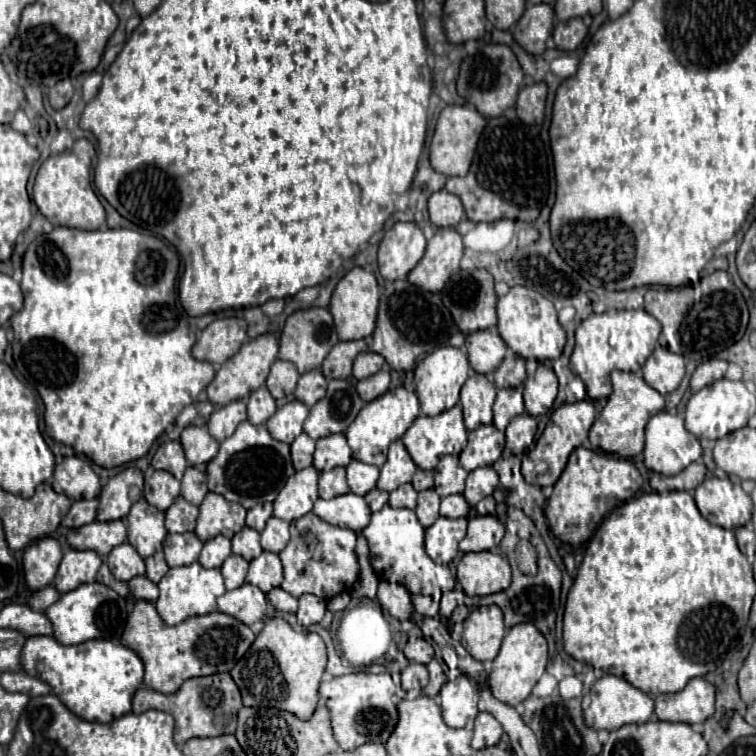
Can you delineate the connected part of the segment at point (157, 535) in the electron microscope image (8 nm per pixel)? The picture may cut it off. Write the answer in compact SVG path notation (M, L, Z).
M141 502L133 504L133 510L127 516L127 540L141 554L141 558L149 558L161 550L163 540L167 536L165 530L165 514L155 506Z

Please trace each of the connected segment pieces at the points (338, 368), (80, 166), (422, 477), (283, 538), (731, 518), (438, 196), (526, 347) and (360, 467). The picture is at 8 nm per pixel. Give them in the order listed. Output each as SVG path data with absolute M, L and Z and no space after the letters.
M353 340L353 342L339 342L333 346L333 350L327 354L321 370L325 378L349 378L353 370L353 360L359 352L367 350L365 340Z
M81 138L75 142L71 150L61 154L51 154L39 168L35 186L33 186L33 200L41 214L55 224L79 228L79 230L99 230L105 224L105 208L95 196L91 188L91 142Z
M417 468L415 476L413 476L413 488L415 488L417 492L433 488L433 472L431 472L431 470L421 470L421 468Z
M275 516L269 518L265 530L261 532L261 546L267 552L281 552L289 542L289 524Z
M709 476L695 488L695 502L701 514L721 526L735 530L751 520L751 498L729 478Z
M439 190L435 194L431 194L429 198L429 218L431 224L439 226L439 228L449 228L449 226L457 226L463 218L465 210L461 200L447 192L447 190Z
M513 286L509 294L497 300L497 316L497 328L501 338L521 358L535 358L539 362L545 362L561 356L565 346L565 330L557 320L557 310L553 302L547 300L543 294L537 294L535 290L525 286Z
M351 460L351 464L347 466L347 482L353 494L365 496L369 490L375 488L375 482L379 478L379 468L359 462L359 460Z

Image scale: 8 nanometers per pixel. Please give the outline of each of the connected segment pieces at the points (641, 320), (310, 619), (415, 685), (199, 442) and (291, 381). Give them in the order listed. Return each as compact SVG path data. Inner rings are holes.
M643 308L591 314L575 330L575 350L571 354L569 366L585 382L591 400L607 398L611 394L611 382L609 382L611 370L617 368L617 370L639 372L645 360L651 356L659 334L661 334L661 324Z
M303 594L299 598L299 610L297 610L297 624L301 626L313 626L323 620L325 614L325 600L315 594Z
M411 662L403 672L401 672L401 686L403 690L421 690L425 688L429 682L429 672L427 666Z
M187 426L181 432L181 446L191 466L207 464L219 452L219 442L207 432L205 426Z
M275 360L267 378L267 388L275 398L283 398L295 390L297 380L299 380L299 372L291 362Z

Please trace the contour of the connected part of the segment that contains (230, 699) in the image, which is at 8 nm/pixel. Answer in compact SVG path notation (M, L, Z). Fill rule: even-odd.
M211 674L203 678L191 678L187 680L177 694L161 694L157 690L141 686L133 696L133 712L141 714L151 708L163 710L173 714L175 718L175 744L183 746L189 738L207 738L207 736L223 736L223 734L235 734L237 728L237 712L241 710L241 694L233 678L223 674Z

